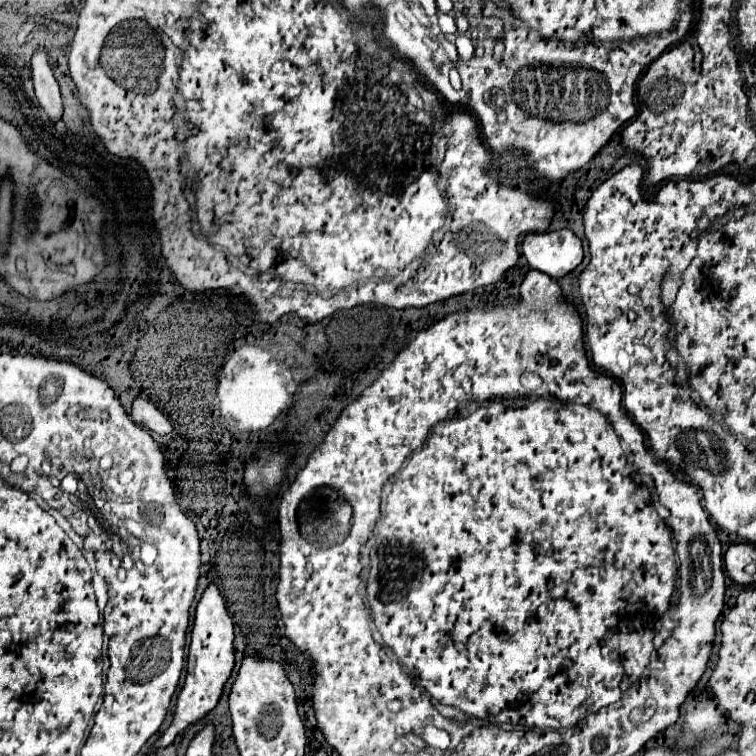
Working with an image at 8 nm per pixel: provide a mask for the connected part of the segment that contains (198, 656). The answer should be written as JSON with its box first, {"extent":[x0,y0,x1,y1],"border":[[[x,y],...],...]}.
{"extent":[155,583,235,747],"border":[[[209,583],[197,603],[197,609],[195,609],[195,621],[193,621],[193,631],[191,631],[191,649],[189,649],[189,661],[187,661],[187,679],[185,679],[185,685],[177,697],[175,719],[155,745],[167,747],[169,743],[173,743],[173,739],[177,735],[183,735],[183,731],[191,723],[199,721],[205,713],[209,713],[217,705],[221,691],[223,691],[223,685],[229,679],[233,665],[235,665],[233,623],[227,613],[225,599],[221,597],[221,591],[217,589],[217,585]]]}

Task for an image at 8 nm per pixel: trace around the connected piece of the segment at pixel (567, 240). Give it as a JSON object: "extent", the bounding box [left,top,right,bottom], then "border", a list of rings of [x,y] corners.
{"extent":[521,229,583,279],"border":[[[571,229],[529,233],[523,239],[521,251],[531,269],[543,271],[553,279],[567,275],[583,261],[581,239]]]}

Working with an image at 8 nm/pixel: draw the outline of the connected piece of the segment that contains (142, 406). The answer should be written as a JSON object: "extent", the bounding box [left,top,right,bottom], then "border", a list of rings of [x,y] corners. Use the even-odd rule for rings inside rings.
{"extent":[131,397,171,435],"border":[[[135,397],[133,405],[131,405],[131,417],[137,425],[159,433],[159,435],[167,435],[171,433],[171,423],[161,415],[161,411],[157,411],[157,407],[153,407],[149,401],[145,401],[143,397]]]}

